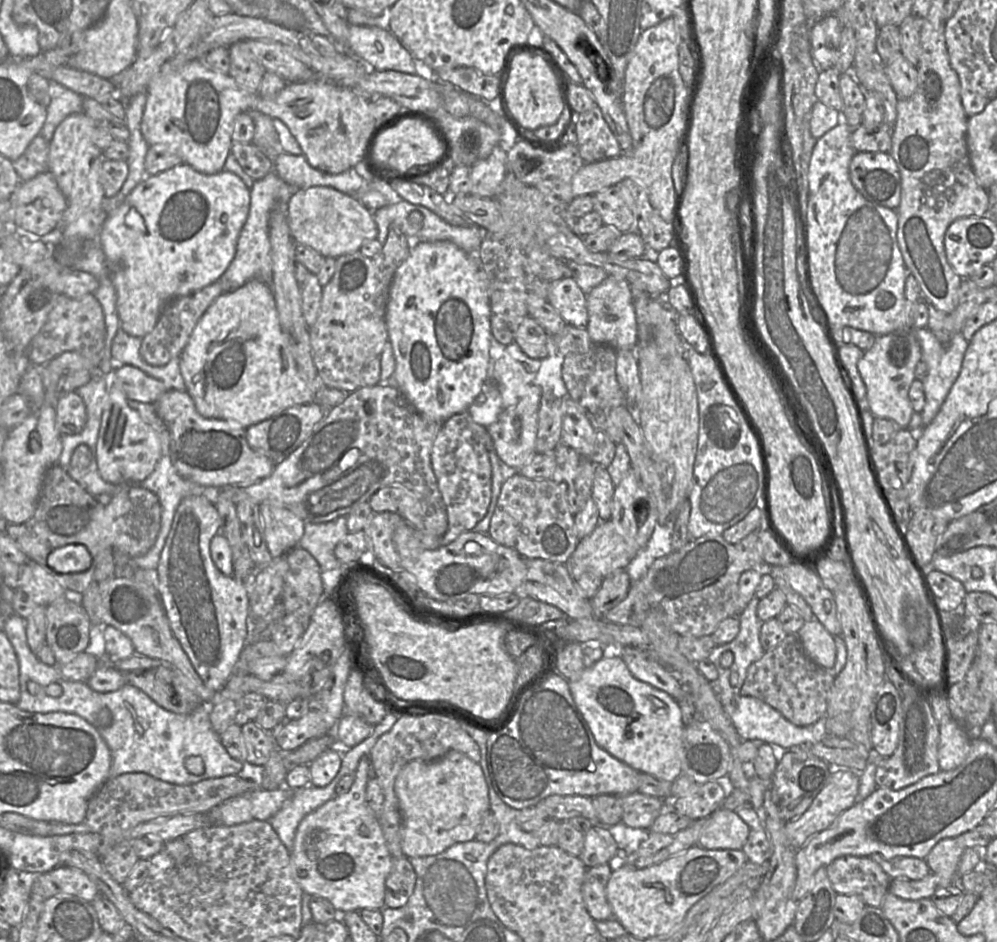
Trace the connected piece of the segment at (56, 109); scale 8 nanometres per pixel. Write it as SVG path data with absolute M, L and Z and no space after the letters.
M49 80L51 101L40 132L45 140L51 141L57 126L69 115L83 112L83 97L54 80Z

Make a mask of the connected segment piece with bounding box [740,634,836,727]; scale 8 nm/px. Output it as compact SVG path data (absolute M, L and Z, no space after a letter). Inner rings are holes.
M790 634L748 668L740 694L762 700L792 724L804 727L825 717L827 696L835 677L832 668L823 668L811 661L797 634Z

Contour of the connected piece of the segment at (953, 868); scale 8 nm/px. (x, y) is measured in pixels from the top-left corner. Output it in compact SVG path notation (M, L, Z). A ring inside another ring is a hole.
M963 834L938 842L925 858L930 872L956 884L957 868L965 849Z

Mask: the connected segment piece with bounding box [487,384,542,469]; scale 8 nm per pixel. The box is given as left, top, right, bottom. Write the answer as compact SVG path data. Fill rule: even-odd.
M532 384L516 405L504 409L498 420L487 427L495 453L509 467L521 469L536 452L538 411L541 398L542 388Z

